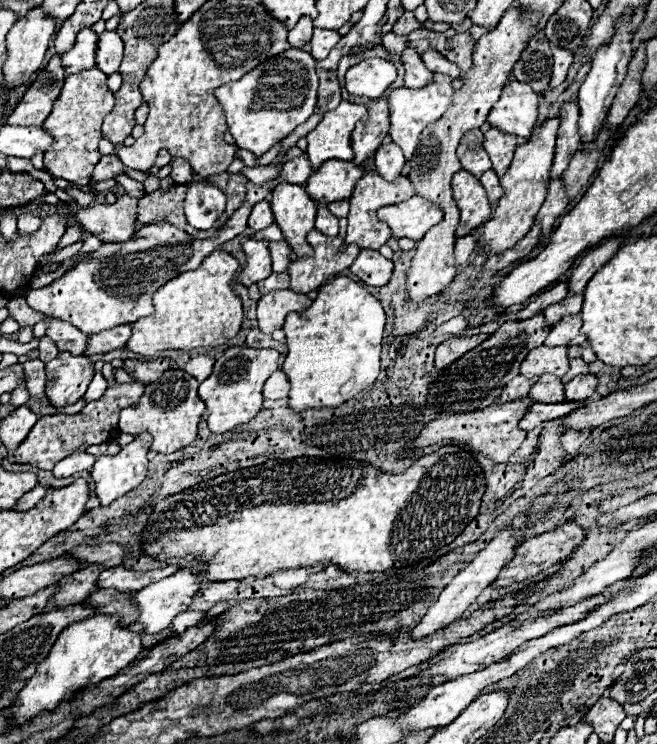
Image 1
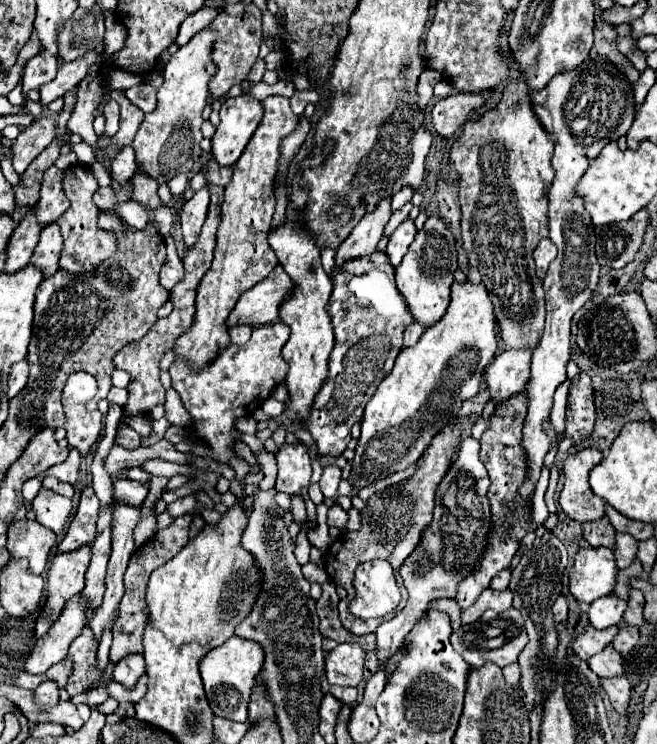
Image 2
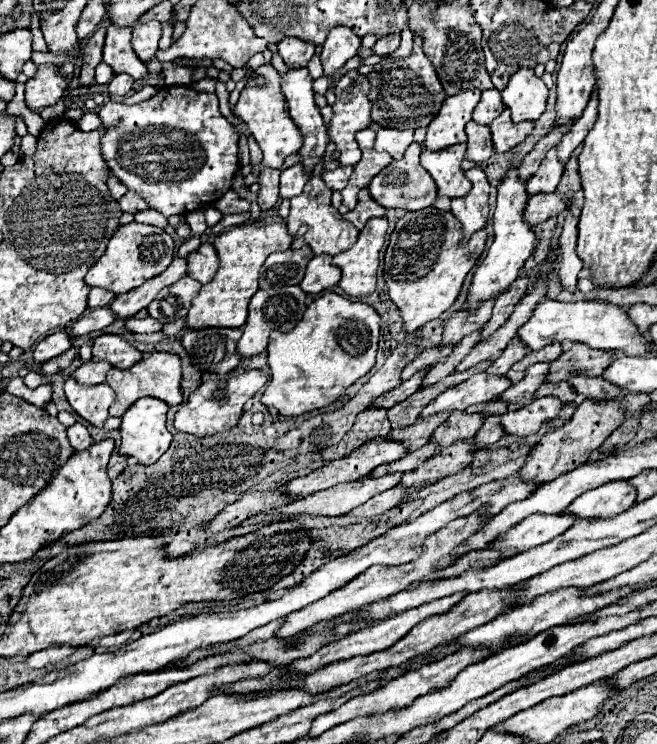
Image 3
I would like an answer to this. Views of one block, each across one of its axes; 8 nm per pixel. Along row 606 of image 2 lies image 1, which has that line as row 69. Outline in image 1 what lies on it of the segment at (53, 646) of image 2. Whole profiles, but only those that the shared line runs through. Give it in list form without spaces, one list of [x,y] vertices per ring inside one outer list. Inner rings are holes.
[[[90,28],[78,32],[74,48],[60,54],[68,76],[74,72],[82,72],[82,68],[95,67],[96,42],[98,42],[98,34],[94,34]]]

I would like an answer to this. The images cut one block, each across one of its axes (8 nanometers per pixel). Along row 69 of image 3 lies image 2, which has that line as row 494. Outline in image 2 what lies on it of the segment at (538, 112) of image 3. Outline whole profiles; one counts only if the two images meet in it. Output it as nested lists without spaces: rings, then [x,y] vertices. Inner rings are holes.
[[[592,52],[582,64],[578,64],[578,68],[574,68],[574,72],[558,72],[558,76],[554,76],[554,80],[550,80],[550,84],[546,84],[546,88],[542,88],[542,92],[530,92],[532,98],[532,106],[534,112],[538,116],[538,120],[542,122],[542,126],[550,132],[556,148],[554,148],[554,156],[552,156],[552,168],[556,170],[556,178],[550,186],[550,240],[558,246],[558,256],[556,260],[550,264],[546,278],[544,278],[544,292],[546,292],[546,326],[542,332],[542,338],[538,342],[538,346],[534,348],[534,356],[532,356],[532,374],[530,374],[530,382],[528,382],[528,416],[524,422],[524,438],[522,438],[522,446],[526,450],[528,456],[528,480],[526,484],[522,484],[518,488],[518,492],[526,498],[532,496],[534,486],[538,482],[540,476],[540,468],[544,462],[544,456],[550,448],[550,438],[542,432],[542,422],[550,416],[550,408],[552,408],[552,396],[556,392],[556,388],[566,380],[566,362],[570,360],[570,324],[572,324],[572,316],[588,302],[588,298],[592,296],[598,278],[600,278],[600,264],[596,260],[596,252],[594,252],[594,226],[590,220],[590,214],[586,212],[580,196],[574,196],[574,188],[578,184],[578,180],[584,176],[586,168],[590,166],[590,162],[600,154],[600,150],[610,144],[610,142],[618,142],[620,136],[626,136],[626,132],[630,130],[630,124],[634,120],[634,112],[636,112],[636,104],[634,104],[634,90],[632,84],[628,82],[626,76],[618,76],[616,66],[606,58],[600,56],[596,52]]]

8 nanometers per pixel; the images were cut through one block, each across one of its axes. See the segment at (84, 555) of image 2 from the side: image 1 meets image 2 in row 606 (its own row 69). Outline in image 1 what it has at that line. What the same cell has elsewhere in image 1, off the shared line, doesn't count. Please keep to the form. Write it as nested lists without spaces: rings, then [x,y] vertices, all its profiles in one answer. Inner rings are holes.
[[[54,54],[46,68],[38,72],[38,78],[24,92],[22,100],[8,116],[10,126],[42,126],[46,116],[52,112],[52,104],[62,90],[66,72],[62,68],[60,56]]]

